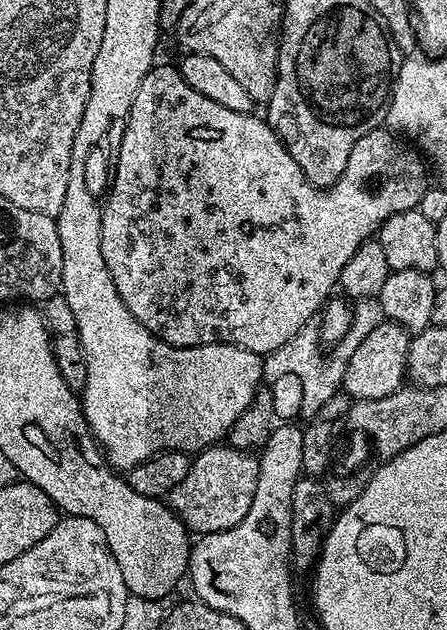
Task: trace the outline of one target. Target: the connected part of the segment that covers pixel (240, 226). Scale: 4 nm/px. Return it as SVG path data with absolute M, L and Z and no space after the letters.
M156 65L151 68L145 81L141 81L141 89L137 89L137 97L133 97L131 111L122 124L123 136L119 139L119 156L115 159L115 180L111 183L107 203L105 199L102 204L101 257L105 257L105 265L109 265L109 277L113 277L113 285L117 285L117 293L121 293L121 301L125 301L129 313L133 313L133 317L137 317L145 329L173 347L228 343L249 349L260 357L281 349L281 345L285 345L285 341L289 341L289 337L293 337L301 325L312 322L322 312L324 303L332 298L338 288L341 269L345 269L349 257L357 253L362 243L368 242L389 217L416 210L421 197L425 197L427 192L428 164L414 146L408 145L390 130L376 129L365 133L365 137L353 145L353 153L349 153L349 165L345 165L345 173L341 173L339 180L331 187L314 187L305 173L301 173L301 165L293 161L270 123L260 116L259 119L255 113L225 109L225 105L217 105L217 101L201 97L201 93L197 93L197 89L190 87L185 77L181 77L178 66Z

